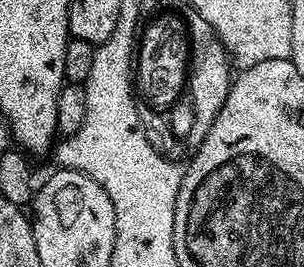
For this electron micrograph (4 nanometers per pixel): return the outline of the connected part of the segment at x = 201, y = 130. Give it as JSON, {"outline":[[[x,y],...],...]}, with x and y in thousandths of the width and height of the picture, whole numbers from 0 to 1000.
{"outline":[[[641,116],[628,124],[628,228],[648,255],[612,296],[602,322],[609,356],[632,382],[638,375],[707,382],[684,408],[641,408],[628,427],[618,419],[609,438],[618,468],[612,461],[592,461],[576,479],[484,483],[484,517],[493,521],[497,539],[536,584],[566,596],[592,596],[589,588],[602,584],[602,592],[612,592],[618,581],[638,577],[641,562],[655,554],[658,536],[664,536],[681,502],[681,472],[694,464],[701,446],[714,446],[720,397],[740,386],[766,300],[766,270],[760,273],[760,258],[766,262],[766,232],[747,206],[747,184],[691,120],[668,116],[668,127],[655,127]]]}

